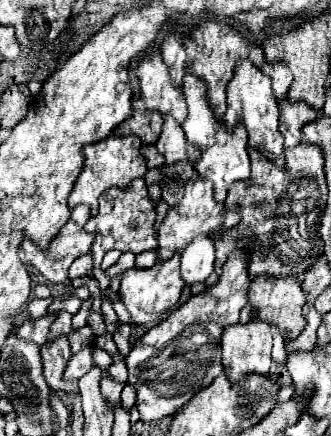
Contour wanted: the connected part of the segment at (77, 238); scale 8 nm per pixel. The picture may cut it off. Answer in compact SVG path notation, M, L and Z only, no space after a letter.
M77 206L71 212L69 222L61 228L61 232L51 240L49 250L35 248L29 240L23 240L21 250L25 252L25 260L36 271L43 274L53 284L67 282L67 270L75 258L87 254L93 236L83 230L89 220L89 206Z

